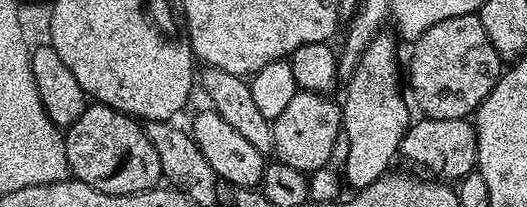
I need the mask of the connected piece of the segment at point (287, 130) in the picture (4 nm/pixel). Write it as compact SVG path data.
M306 90L298 92L287 104L286 110L278 118L272 119L273 151L276 161L291 164L306 172L329 166L331 148L335 145L335 136L342 134L342 107L333 103L332 97L312 94Z

